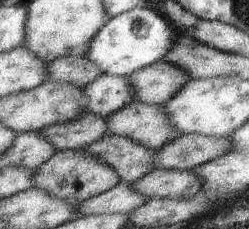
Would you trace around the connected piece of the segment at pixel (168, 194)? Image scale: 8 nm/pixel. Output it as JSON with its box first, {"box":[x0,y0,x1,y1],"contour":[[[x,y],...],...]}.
{"box":[129,169,202,199],"contour":[[[153,169],[129,184],[132,191],[148,199],[188,199],[202,190],[201,179],[192,170]]]}

